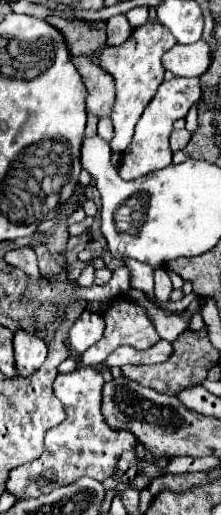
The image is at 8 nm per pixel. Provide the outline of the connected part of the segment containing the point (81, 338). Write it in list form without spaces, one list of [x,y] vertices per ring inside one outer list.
[[[84,312],[74,322],[68,334],[70,350],[80,356],[84,350],[88,350],[92,344],[96,344],[104,334],[104,320],[98,312]]]

